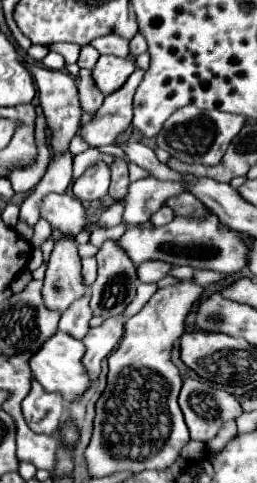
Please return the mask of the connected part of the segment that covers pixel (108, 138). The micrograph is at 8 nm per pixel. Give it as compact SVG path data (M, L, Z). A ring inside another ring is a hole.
M136 69L128 81L108 95L102 103L102 107L96 111L92 121L80 127L80 137L90 145L90 147L100 147L100 145L110 145L116 143L118 135L126 131L132 123L132 97L136 87L140 85L144 77L142 69Z

